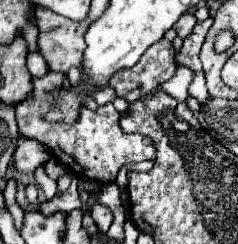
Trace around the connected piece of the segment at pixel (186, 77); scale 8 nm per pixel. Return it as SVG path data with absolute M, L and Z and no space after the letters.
M177 67L173 79L169 79L161 85L163 85L163 91L169 93L171 97L175 97L177 101L187 101L187 97L189 97L187 87L191 81L193 81L193 71L187 67Z

